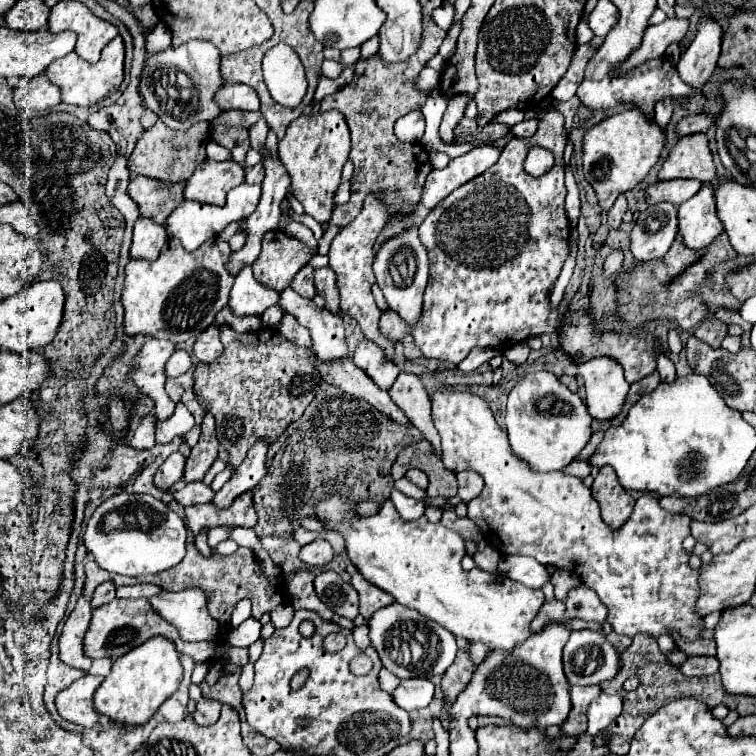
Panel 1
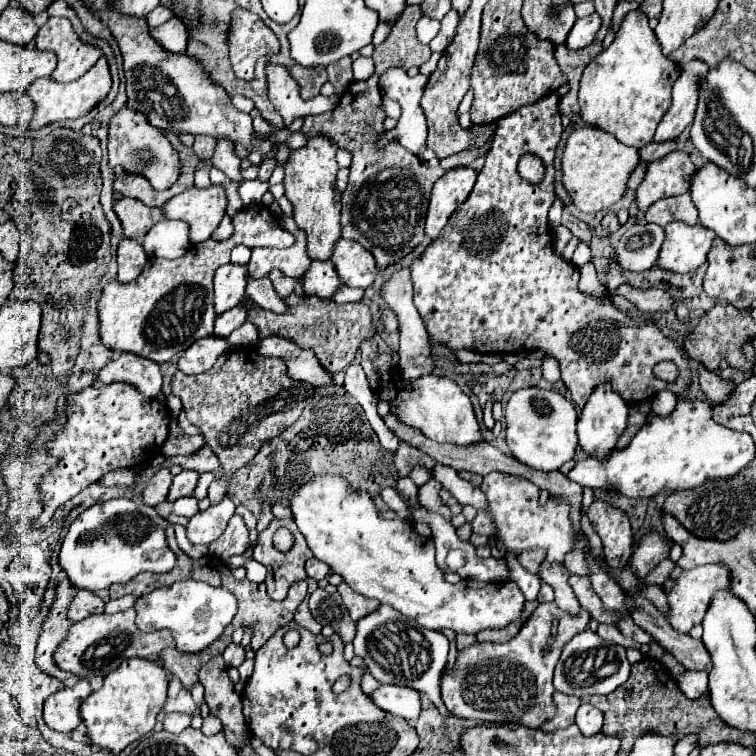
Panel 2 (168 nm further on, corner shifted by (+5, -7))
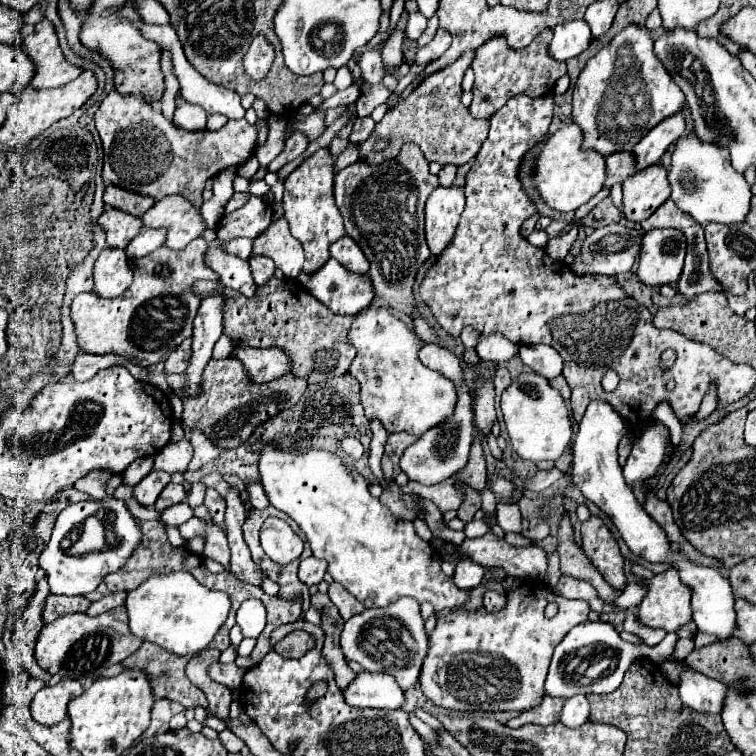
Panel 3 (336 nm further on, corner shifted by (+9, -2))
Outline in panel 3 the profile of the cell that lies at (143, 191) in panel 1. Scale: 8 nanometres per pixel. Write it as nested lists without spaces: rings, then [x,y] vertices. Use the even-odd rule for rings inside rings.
[[[107,207],[99,217],[99,223],[107,231],[107,247],[125,249],[127,243],[139,233],[143,221],[127,211],[119,211],[115,207]]]

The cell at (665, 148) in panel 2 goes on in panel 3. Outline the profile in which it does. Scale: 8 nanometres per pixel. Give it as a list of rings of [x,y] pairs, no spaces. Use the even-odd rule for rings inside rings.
[[[617,151],[607,157],[607,183],[611,187],[615,183],[623,183],[629,175],[635,173],[635,157],[627,151]]]

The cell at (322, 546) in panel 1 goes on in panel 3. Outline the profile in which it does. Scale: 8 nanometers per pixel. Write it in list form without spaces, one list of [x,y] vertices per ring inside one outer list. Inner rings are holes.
[[[307,557],[299,565],[299,579],[307,585],[317,585],[319,581],[323,581],[325,571],[327,571],[327,563],[323,559]]]

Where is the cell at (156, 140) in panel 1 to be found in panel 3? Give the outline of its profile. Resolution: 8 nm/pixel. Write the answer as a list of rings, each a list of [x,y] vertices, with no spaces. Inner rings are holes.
[[[107,187],[103,201],[105,201],[105,205],[123,209],[123,211],[137,215],[137,217],[141,217],[155,203],[155,199],[149,195],[139,195],[135,191],[127,191],[121,187]]]

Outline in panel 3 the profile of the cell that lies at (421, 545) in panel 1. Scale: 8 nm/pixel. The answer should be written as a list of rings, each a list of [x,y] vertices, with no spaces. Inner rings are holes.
[[[267,445],[261,451],[259,471],[261,485],[271,505],[287,513],[301,527],[307,541],[311,543],[313,555],[325,559],[331,577],[341,583],[351,595],[355,595],[365,607],[387,607],[405,595],[417,599],[419,603],[429,601],[435,611],[441,611],[445,607],[463,607],[463,603],[467,603],[471,589],[459,589],[451,579],[443,581],[439,551],[435,551],[429,541],[423,541],[415,533],[411,521],[401,521],[391,515],[391,511],[369,493],[367,481],[359,473],[347,469],[337,455],[315,449],[311,449],[307,455],[293,455]]]

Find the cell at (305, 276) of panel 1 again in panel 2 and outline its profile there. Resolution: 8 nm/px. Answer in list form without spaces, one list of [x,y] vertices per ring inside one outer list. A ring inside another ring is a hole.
[[[271,270],[269,280],[273,282],[273,288],[275,288],[275,292],[279,292],[281,298],[289,296],[289,294],[293,292],[293,286],[295,286],[295,284],[301,284],[301,278],[299,278],[299,280],[297,280],[297,278],[287,278],[287,276],[281,274],[279,270]]]

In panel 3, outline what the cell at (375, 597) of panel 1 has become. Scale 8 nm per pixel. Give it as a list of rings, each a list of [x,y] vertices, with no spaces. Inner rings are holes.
[[[335,581],[329,585],[327,595],[331,597],[331,601],[335,603],[335,607],[339,609],[339,613],[341,613],[341,617],[343,617],[345,621],[365,609],[363,603],[359,603],[343,585],[339,585],[339,583],[335,583]]]

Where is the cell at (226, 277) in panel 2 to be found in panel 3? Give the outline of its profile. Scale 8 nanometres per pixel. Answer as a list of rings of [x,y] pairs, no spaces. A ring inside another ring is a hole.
[[[223,293],[207,295],[201,301],[201,307],[199,307],[199,313],[197,313],[195,325],[193,325],[193,355],[191,355],[191,365],[185,371],[187,373],[187,381],[185,381],[185,393],[187,395],[195,395],[199,391],[203,367],[211,359],[213,345],[221,337],[223,307],[225,307]]]

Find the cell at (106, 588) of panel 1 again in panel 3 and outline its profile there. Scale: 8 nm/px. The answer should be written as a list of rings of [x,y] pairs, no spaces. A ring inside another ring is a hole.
[[[49,595],[43,611],[43,621],[51,623],[67,613],[79,613],[87,611],[91,601],[87,597],[63,597],[63,595]]]

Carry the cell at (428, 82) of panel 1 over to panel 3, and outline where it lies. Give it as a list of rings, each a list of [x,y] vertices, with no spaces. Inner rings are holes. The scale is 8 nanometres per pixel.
[[[397,31],[389,37],[389,41],[385,43],[383,51],[381,51],[381,59],[383,59],[383,67],[385,71],[397,69],[403,63],[403,53],[401,53],[401,43],[403,43],[404,33]]]

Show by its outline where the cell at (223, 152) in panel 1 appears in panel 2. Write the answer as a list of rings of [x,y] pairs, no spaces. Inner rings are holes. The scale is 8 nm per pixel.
[[[217,140],[215,146],[215,154],[211,158],[213,166],[219,168],[221,172],[225,172],[231,180],[241,183],[244,181],[241,172],[239,172],[239,158],[233,158],[233,146],[229,140]]]

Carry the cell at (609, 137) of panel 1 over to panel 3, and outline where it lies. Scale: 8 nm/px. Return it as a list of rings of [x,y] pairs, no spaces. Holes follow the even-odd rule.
[[[569,123],[559,131],[555,131],[545,143],[543,151],[539,153],[535,165],[535,185],[551,209],[565,213],[575,211],[581,205],[585,205],[589,199],[593,199],[605,185],[607,179],[605,157],[593,149],[583,149],[581,145],[583,145],[581,127]]]

